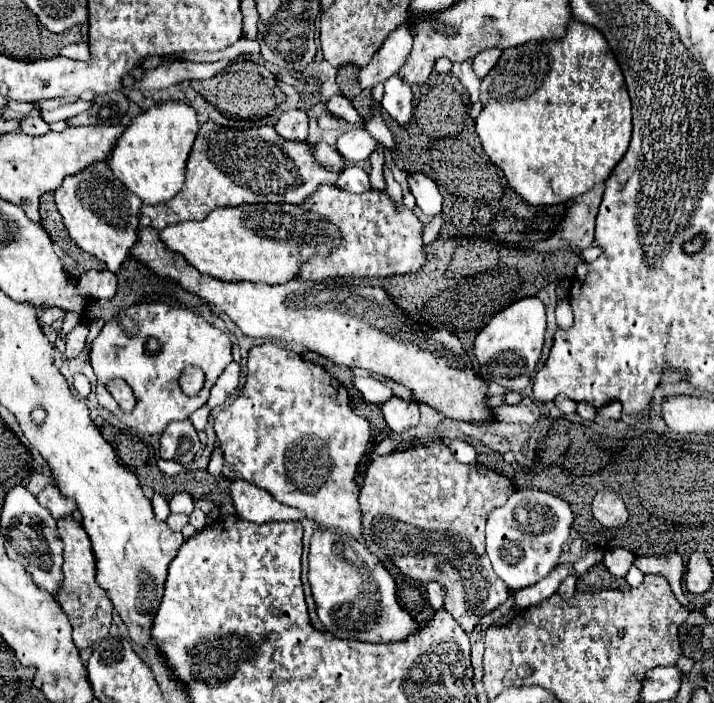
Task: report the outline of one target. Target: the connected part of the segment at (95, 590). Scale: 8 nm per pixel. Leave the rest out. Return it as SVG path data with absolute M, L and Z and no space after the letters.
M68 515L68 517L58 519L58 533L62 535L62 543L64 543L64 565L62 565L64 581L56 593L56 601L60 603L60 607L64 609L64 613L68 615L74 627L74 645L78 649L86 649L86 647L100 643L104 637L108 637L110 621L112 621L112 603L106 591L100 589L94 579L96 559L92 557L90 539L84 527Z

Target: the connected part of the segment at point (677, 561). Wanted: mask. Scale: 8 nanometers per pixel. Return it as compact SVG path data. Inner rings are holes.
M668 553L668 555L658 555L658 557L636 557L634 565L642 573L662 573L668 579L668 583L672 585L674 597L682 605L686 605L688 611L696 611L696 607L682 593L682 569L684 569L684 561L682 561L682 557L678 553Z

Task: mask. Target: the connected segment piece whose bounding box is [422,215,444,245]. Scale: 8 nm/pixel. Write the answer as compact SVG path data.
M436 215L428 225L426 225L422 232L422 240L426 245L428 243L434 242L440 233L440 227L444 225L444 219L442 219L442 215Z

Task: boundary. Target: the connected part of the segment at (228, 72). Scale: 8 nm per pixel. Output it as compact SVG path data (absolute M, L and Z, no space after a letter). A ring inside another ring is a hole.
M232 63L228 69L222 69L216 73L216 77L208 81L198 81L194 83L194 89L208 101L212 103L222 115L232 117L232 119L260 119L272 115L272 111L284 101L284 93L276 85L272 73L258 63Z

